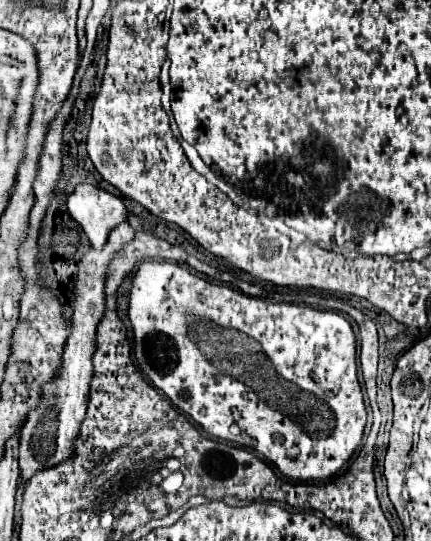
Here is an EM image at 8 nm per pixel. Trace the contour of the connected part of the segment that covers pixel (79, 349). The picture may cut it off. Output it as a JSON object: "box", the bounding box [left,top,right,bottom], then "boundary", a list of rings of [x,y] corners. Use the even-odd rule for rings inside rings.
{"box":[20,220,134,480],"boundary":[[[124,220],[110,230],[104,248],[100,248],[100,250],[90,248],[78,262],[78,274],[74,278],[74,292],[72,292],[72,296],[74,296],[72,318],[68,324],[70,334],[64,344],[58,374],[50,382],[42,384],[40,402],[28,414],[28,420],[22,426],[20,476],[24,480],[32,478],[34,472],[38,472],[38,470],[64,462],[72,452],[70,450],[72,440],[76,438],[78,426],[86,414],[88,386],[90,386],[90,374],[92,374],[90,354],[94,352],[94,330],[98,326],[98,318],[102,318],[102,306],[104,306],[102,290],[104,290],[104,278],[106,278],[106,264],[114,256],[114,250],[118,250],[118,246],[124,246],[126,242],[130,242],[132,236],[134,236],[134,228]]]}

